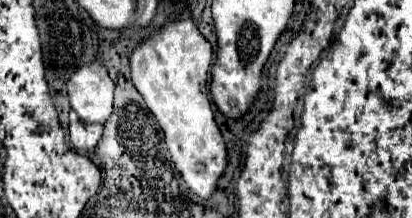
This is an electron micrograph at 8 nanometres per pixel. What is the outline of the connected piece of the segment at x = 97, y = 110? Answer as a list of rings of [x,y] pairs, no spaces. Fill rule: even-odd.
[[[85,63],[67,83],[71,107],[89,123],[105,123],[113,111],[113,87],[107,67],[101,63]]]

